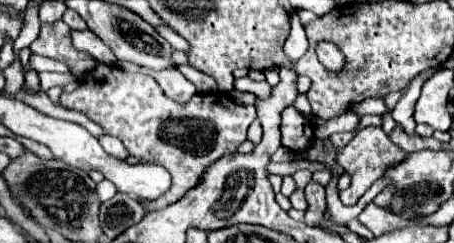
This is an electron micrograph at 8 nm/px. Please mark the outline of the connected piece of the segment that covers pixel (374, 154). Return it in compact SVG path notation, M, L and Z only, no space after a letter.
M366 127L362 131L358 131L356 139L352 139L344 149L335 150L337 163L350 173L351 184L343 191L339 192L339 198L344 205L356 205L356 201L370 189L370 185L380 179L384 175L384 171L388 167L394 167L396 163L402 163L408 153L400 151L400 147L396 147L388 135L382 130L382 127Z

